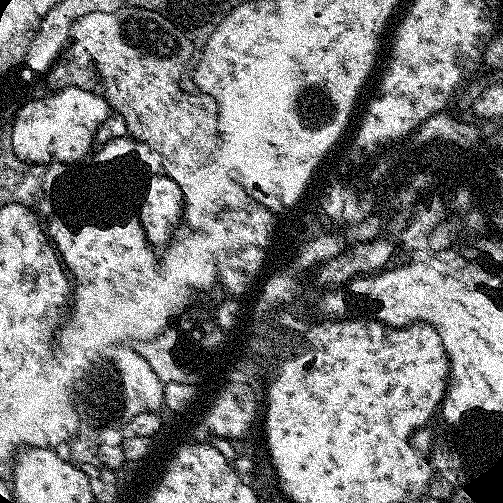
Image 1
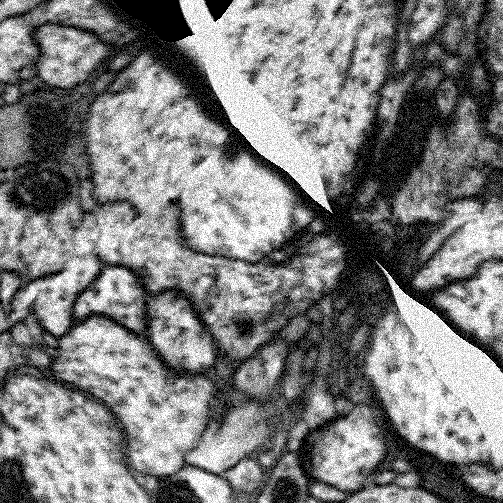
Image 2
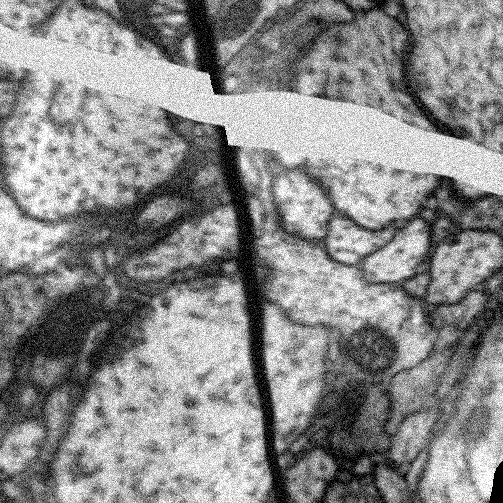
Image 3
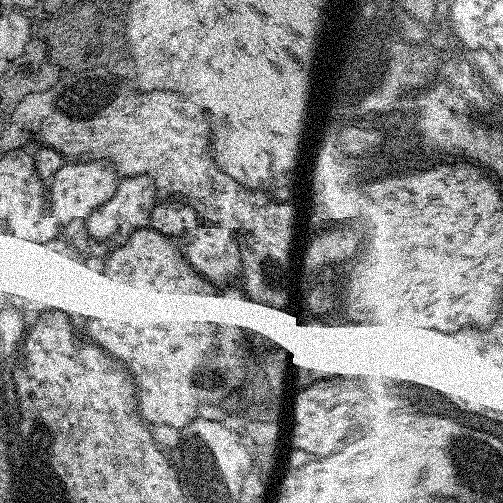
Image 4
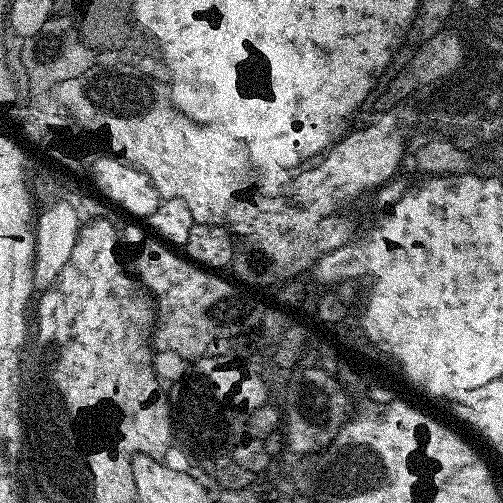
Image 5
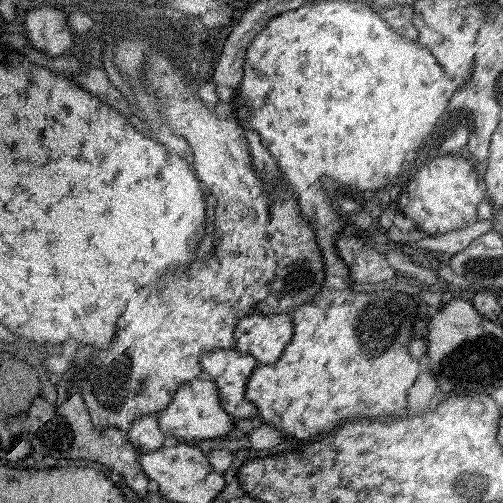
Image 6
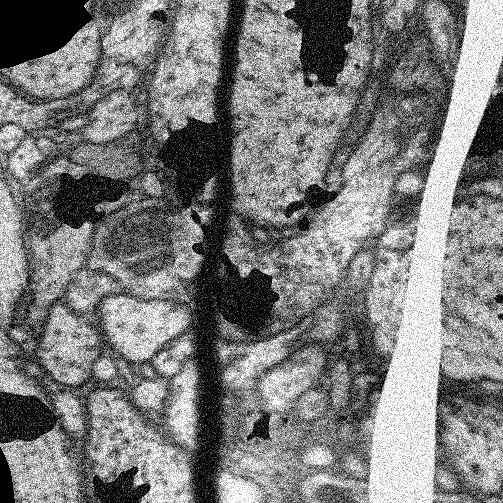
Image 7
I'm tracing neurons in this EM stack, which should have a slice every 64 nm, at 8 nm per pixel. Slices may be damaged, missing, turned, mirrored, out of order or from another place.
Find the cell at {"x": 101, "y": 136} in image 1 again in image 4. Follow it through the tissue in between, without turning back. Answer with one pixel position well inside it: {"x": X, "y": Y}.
{"x": 49, "y": 162}

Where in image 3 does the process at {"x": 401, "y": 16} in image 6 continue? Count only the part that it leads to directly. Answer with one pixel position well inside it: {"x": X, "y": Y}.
{"x": 2, "y": 95}

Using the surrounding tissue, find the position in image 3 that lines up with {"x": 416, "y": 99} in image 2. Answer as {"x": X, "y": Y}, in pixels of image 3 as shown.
{"x": 53, "y": 370}

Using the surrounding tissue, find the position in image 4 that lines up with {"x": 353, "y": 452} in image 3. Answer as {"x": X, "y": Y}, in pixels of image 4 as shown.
{"x": 65, "y": 14}

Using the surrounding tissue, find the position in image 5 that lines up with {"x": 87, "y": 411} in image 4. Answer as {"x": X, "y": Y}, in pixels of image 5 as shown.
{"x": 100, "y": 336}

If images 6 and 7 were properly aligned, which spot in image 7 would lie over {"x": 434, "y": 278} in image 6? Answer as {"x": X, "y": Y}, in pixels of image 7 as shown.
{"x": 280, "y": 455}

